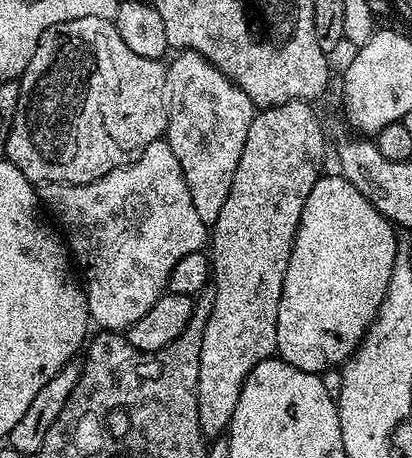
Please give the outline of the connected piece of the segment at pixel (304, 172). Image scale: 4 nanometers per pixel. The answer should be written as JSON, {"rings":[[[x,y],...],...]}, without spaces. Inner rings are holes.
{"rings":[[[291,101],[281,105],[272,105],[268,109],[260,109],[255,114],[250,123],[250,131],[246,131],[246,143],[242,147],[242,159],[238,159],[238,171],[234,171],[234,183],[230,183],[230,199],[222,206],[222,212],[218,219],[210,226],[210,281],[214,288],[212,299],[212,310],[208,316],[208,322],[202,335],[202,351],[200,352],[200,362],[198,363],[198,423],[204,432],[205,438],[219,438],[227,430],[230,419],[234,415],[234,407],[238,407],[238,395],[242,395],[242,387],[254,371],[258,363],[262,363],[266,358],[276,353],[276,328],[278,327],[278,303],[282,295],[284,286],[284,276],[286,267],[290,263],[290,251],[296,238],[296,231],[300,226],[302,217],[302,207],[306,195],[314,187],[314,183],[322,175],[320,169],[324,165],[324,129],[320,126],[320,121],[316,118],[316,113],[312,110],[313,106],[307,101]]]}

